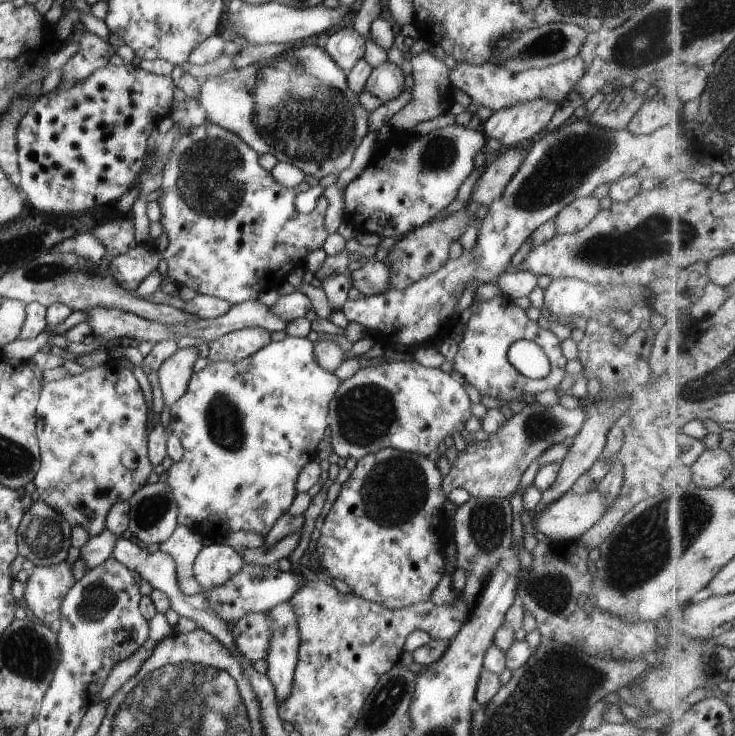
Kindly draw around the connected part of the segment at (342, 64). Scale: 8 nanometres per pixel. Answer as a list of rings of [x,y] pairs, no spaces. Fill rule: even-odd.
[[[351,26],[337,28],[324,35],[321,47],[345,73],[364,56],[365,40]]]

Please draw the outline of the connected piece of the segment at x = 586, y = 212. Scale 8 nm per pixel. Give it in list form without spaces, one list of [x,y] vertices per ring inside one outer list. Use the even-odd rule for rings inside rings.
[[[592,195],[579,197],[566,204],[553,219],[554,234],[581,230],[599,212],[599,203]]]

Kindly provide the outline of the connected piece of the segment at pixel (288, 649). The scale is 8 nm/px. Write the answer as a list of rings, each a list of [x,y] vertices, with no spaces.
[[[279,602],[271,610],[267,610],[271,638],[267,646],[267,670],[265,676],[273,686],[273,694],[280,705],[291,692],[291,682],[299,645],[295,614],[291,606],[285,602]]]

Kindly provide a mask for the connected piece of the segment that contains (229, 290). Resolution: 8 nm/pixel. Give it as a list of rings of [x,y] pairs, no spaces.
[[[206,121],[203,126],[191,127],[187,134],[178,136],[170,152],[156,200],[161,214],[159,222],[169,242],[163,252],[136,245],[108,261],[108,272],[121,289],[137,289],[162,260],[167,263],[164,276],[177,288],[184,287],[195,295],[227,300],[231,305],[255,301],[262,291],[285,282],[287,275],[302,267],[307,254],[323,245],[328,236],[323,229],[327,200],[321,195],[309,214],[297,212],[293,199],[300,192],[307,191],[310,185],[302,181],[294,188],[285,189],[274,182],[271,174],[259,166],[260,155],[235,134]]]

